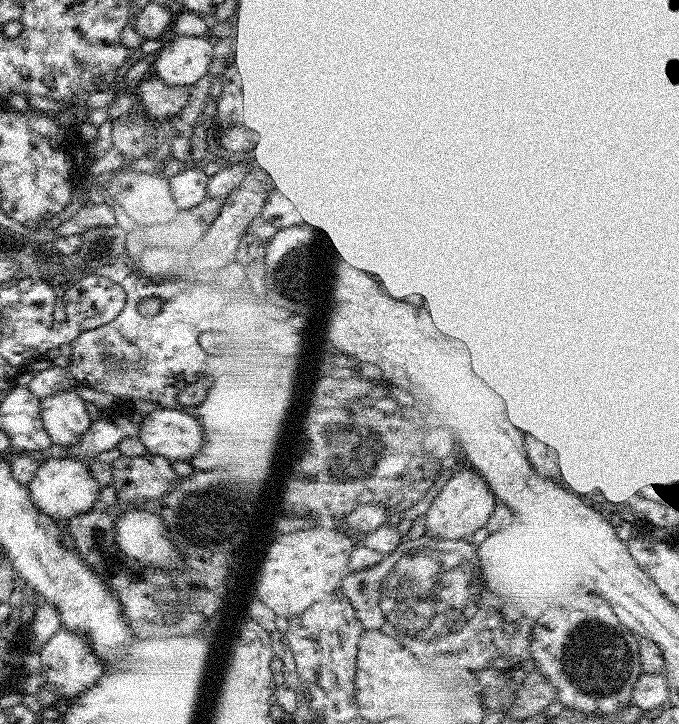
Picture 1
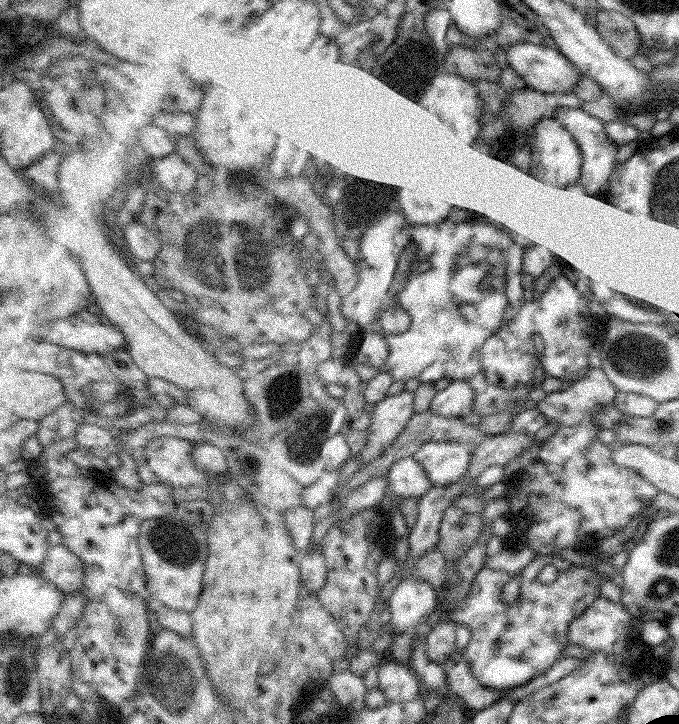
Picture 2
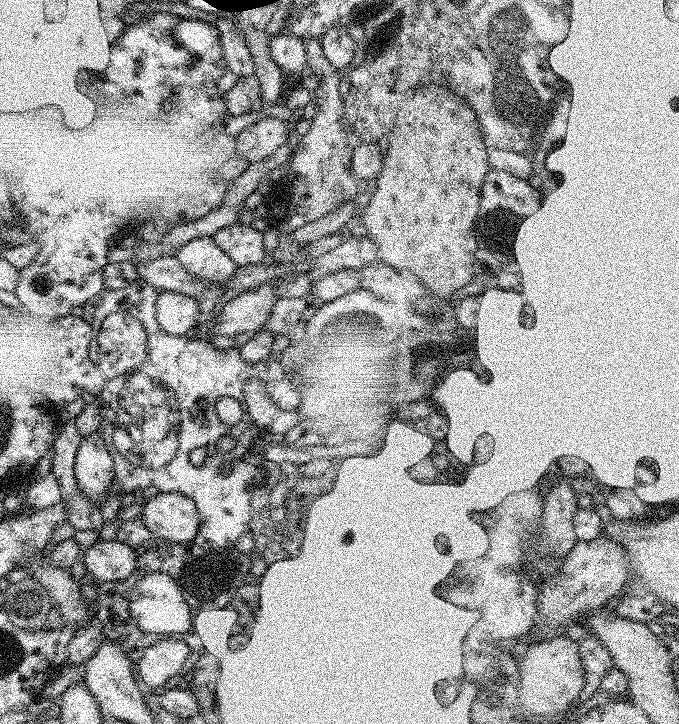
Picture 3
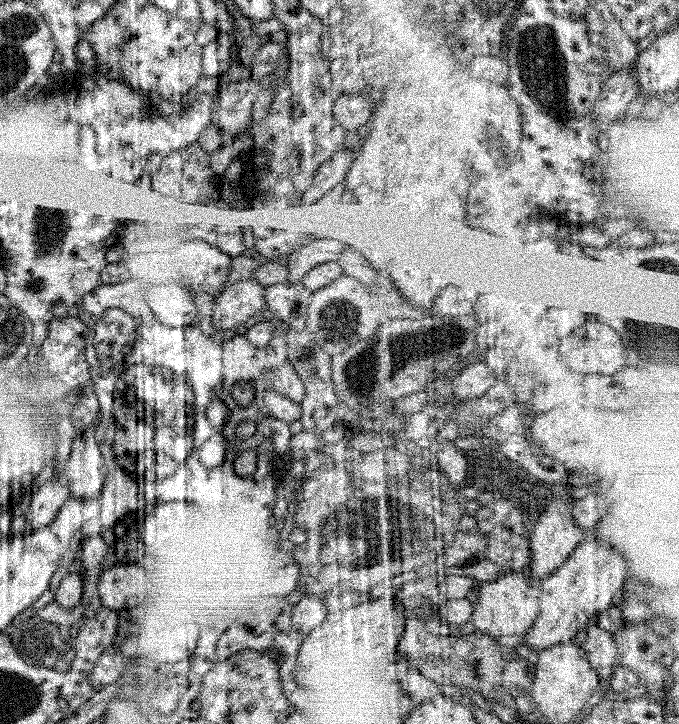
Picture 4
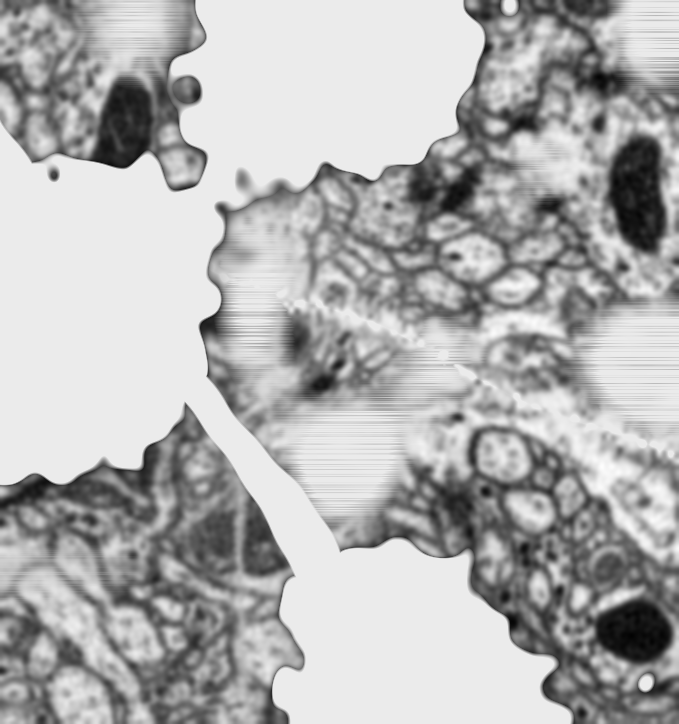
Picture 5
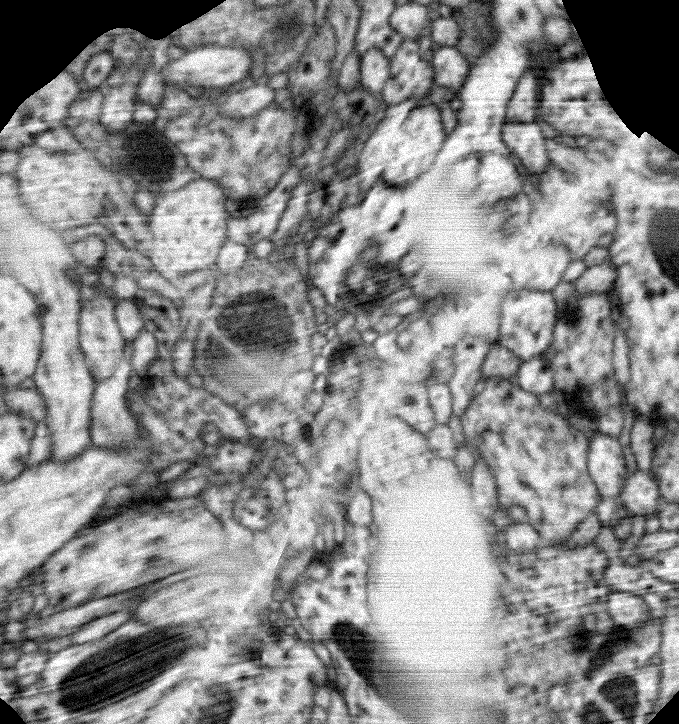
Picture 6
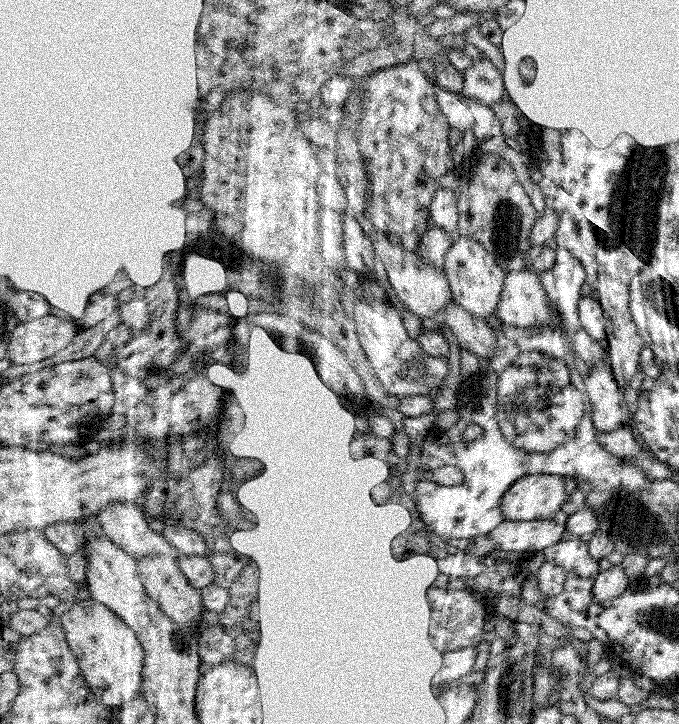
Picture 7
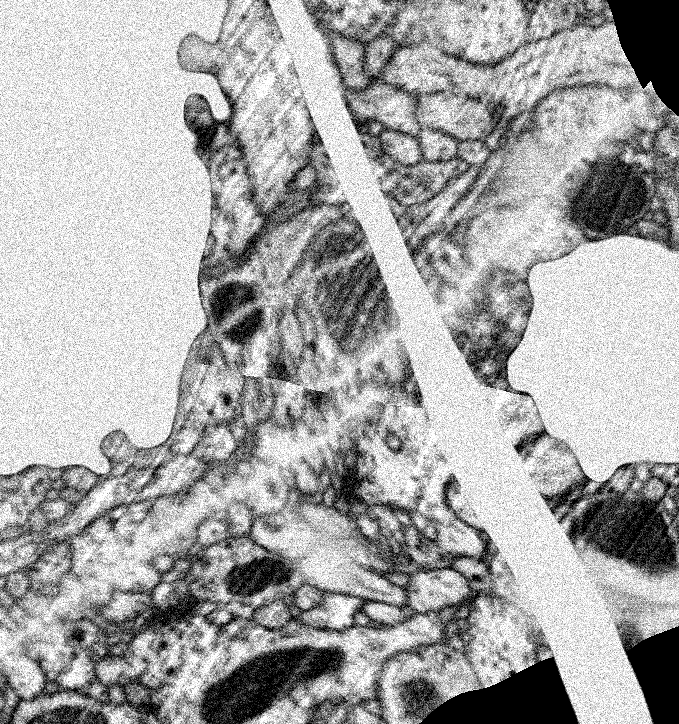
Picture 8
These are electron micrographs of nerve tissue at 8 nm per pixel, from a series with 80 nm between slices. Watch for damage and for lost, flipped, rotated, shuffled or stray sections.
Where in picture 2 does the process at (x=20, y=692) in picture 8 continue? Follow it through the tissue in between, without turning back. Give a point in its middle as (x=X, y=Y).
(x=489, y=722)

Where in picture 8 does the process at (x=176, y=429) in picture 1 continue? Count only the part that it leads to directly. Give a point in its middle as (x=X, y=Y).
(x=556, y=465)

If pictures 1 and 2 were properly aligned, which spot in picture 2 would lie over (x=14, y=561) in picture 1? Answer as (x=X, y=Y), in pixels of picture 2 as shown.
(x=598, y=31)

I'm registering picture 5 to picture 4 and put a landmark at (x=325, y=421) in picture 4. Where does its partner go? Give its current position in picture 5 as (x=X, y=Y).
(x=333, y=378)

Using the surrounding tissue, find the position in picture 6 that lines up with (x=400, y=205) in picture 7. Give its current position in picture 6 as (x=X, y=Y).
(x=499, y=407)

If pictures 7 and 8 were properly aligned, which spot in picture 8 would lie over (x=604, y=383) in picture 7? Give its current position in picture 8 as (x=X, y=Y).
(x=438, y=593)

